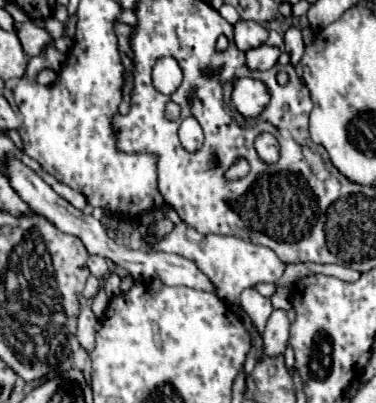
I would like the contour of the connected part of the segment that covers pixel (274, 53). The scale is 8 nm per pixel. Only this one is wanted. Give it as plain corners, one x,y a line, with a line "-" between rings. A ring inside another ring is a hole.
262,44
262,46
246,52
246,66
250,70
268,70
278,62
278,56
280,56
278,48

